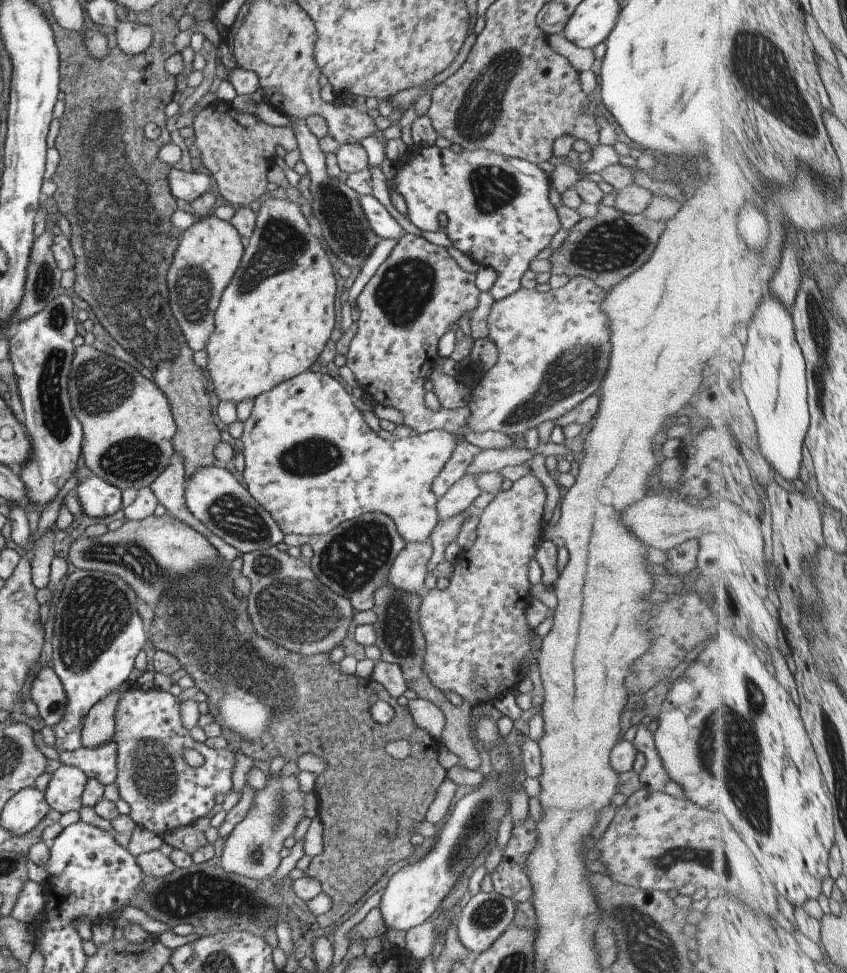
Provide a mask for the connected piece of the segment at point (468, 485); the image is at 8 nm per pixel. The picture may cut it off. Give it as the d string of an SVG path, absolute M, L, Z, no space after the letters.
M480 474L463 475L436 502L438 520L451 518L470 507L471 502L481 494L476 485L476 478Z

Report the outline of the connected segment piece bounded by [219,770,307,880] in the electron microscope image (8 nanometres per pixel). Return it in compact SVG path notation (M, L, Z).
M279 770L276 773L269 773L267 778L265 778L264 782L264 787L262 789L253 789L253 802L251 802L251 806L249 806L249 810L247 810L247 814L243 816L243 820L239 820L237 824L231 829L231 832L227 835L227 838L225 838L222 850L221 850L221 855L219 856L219 864L221 864L221 868L225 870L225 872L231 872L231 874L237 874L239 876L243 876L245 878L249 878L249 880L264 880L268 879L270 876L272 876L277 869L277 866L279 866L279 862L281 862L281 859L279 859L279 851L283 847L283 842L285 842L286 838L291 836L293 834L293 828L297 826L297 822L301 822L304 816L304 803L305 803L305 795L307 794L306 792L303 792L299 789L298 786L298 780L297 780L297 775L293 772L289 775L278 775L278 773L281 770Z

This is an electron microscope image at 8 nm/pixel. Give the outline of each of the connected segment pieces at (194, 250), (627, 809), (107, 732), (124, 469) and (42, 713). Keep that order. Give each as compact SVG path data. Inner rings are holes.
M213 213L205 218L194 218L193 224L181 231L179 237L166 274L167 300L189 348L203 350L213 329L212 316L219 304L219 296L233 278L244 248L240 234L231 223L218 219Z
M645 786L626 796L625 802L615 808L615 816L609 822L607 830L599 838L601 862L605 862L609 878L613 882L635 887L640 891L656 890L667 892L683 887L704 887L710 892L729 891L738 894L751 905L767 915L781 914L780 893L766 869L758 861L757 853L737 834L732 819L722 814L718 816L693 804L685 798L674 798L663 791L649 790Z
M120 688L101 698L89 709L81 724L81 747L97 748L111 740L115 732L115 706L119 698Z
M91 345L74 348L72 363L67 378L67 394L71 410L81 424L80 454L86 468L91 470L103 482L112 484L120 491L148 487L163 468L167 468L169 458L174 452L171 438L175 434L175 422L171 416L165 396L155 383L144 378L129 364L97 351Z
M50 667L37 670L29 686L30 699L35 704L40 717L47 726L55 726L67 708L67 698L63 685Z

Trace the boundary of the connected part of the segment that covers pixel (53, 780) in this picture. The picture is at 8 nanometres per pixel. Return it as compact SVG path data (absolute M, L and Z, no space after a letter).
M61 763L51 774L43 794L48 808L59 812L59 814L71 810L77 812L81 805L81 795L85 783L86 776L79 768Z

